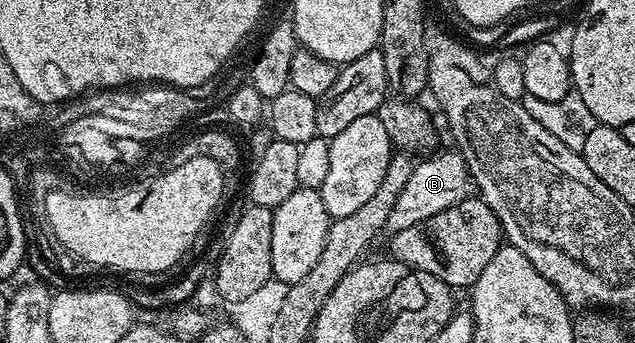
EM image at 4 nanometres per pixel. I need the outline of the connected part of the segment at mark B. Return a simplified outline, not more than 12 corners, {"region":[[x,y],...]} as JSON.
{"region":[[456,149],[417,160],[385,234],[412,229],[467,198]]}

